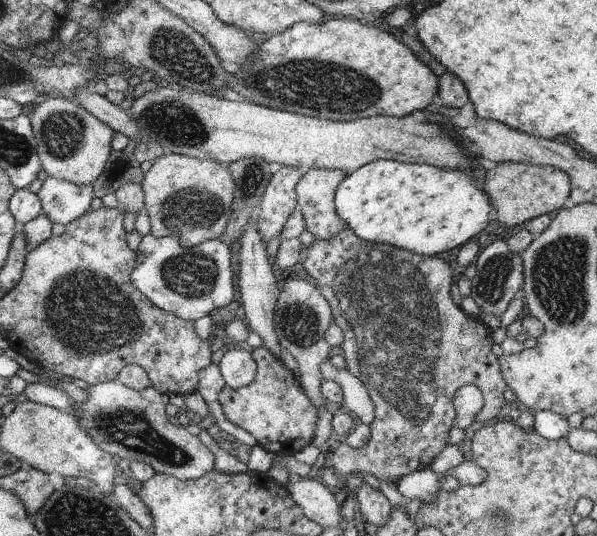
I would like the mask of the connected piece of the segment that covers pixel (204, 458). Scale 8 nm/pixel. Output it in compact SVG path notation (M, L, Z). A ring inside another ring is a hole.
M116 379L88 387L86 393L88 399L78 405L76 417L82 419L80 423L90 433L94 443L98 443L102 451L112 453L114 459L122 457L126 461L144 461L154 473L164 473L178 481L194 481L214 469L212 451L186 429L168 423L164 413L168 395L160 395L152 387L130 391Z

